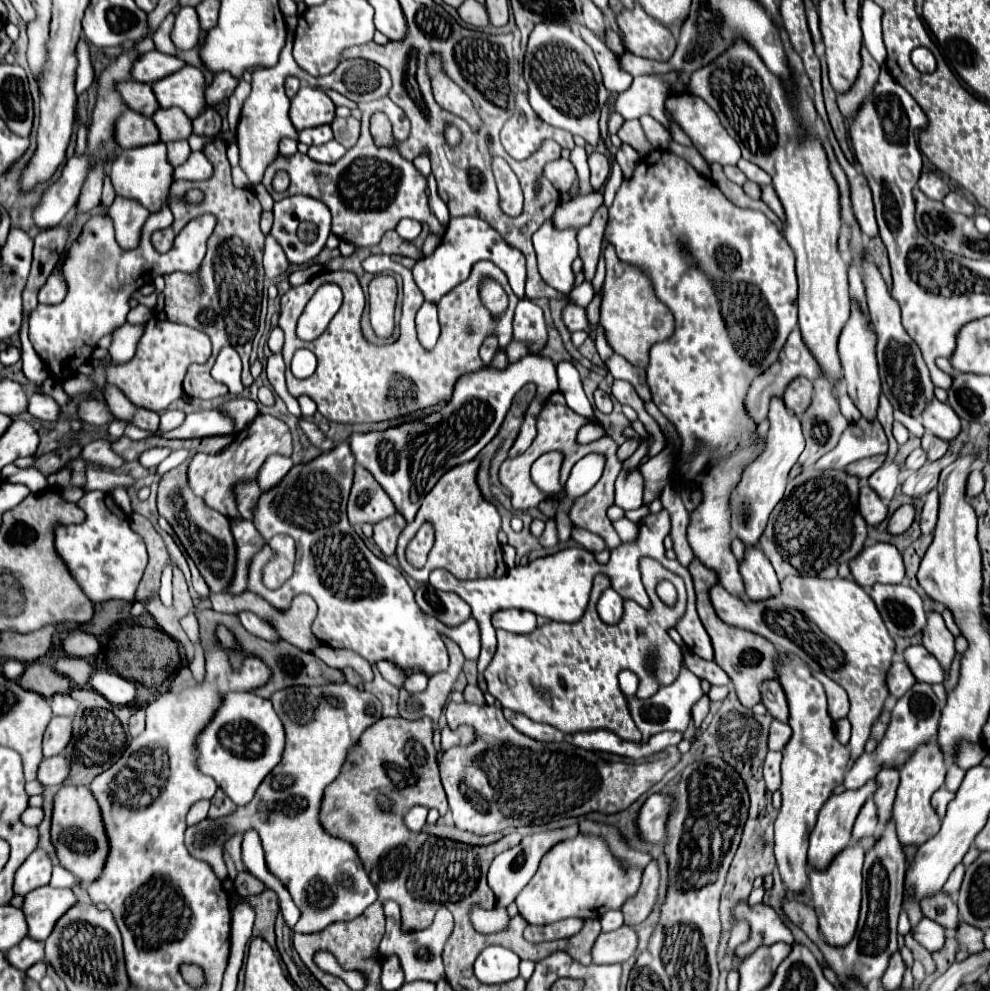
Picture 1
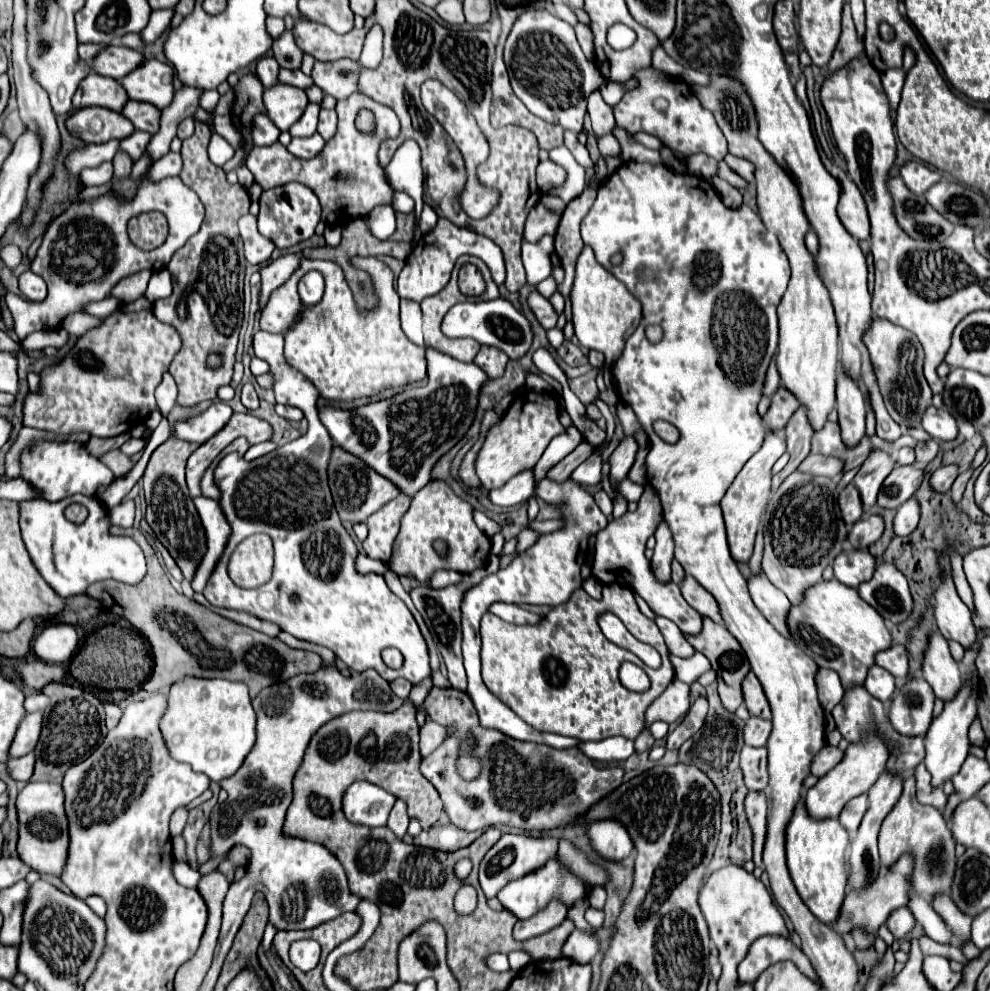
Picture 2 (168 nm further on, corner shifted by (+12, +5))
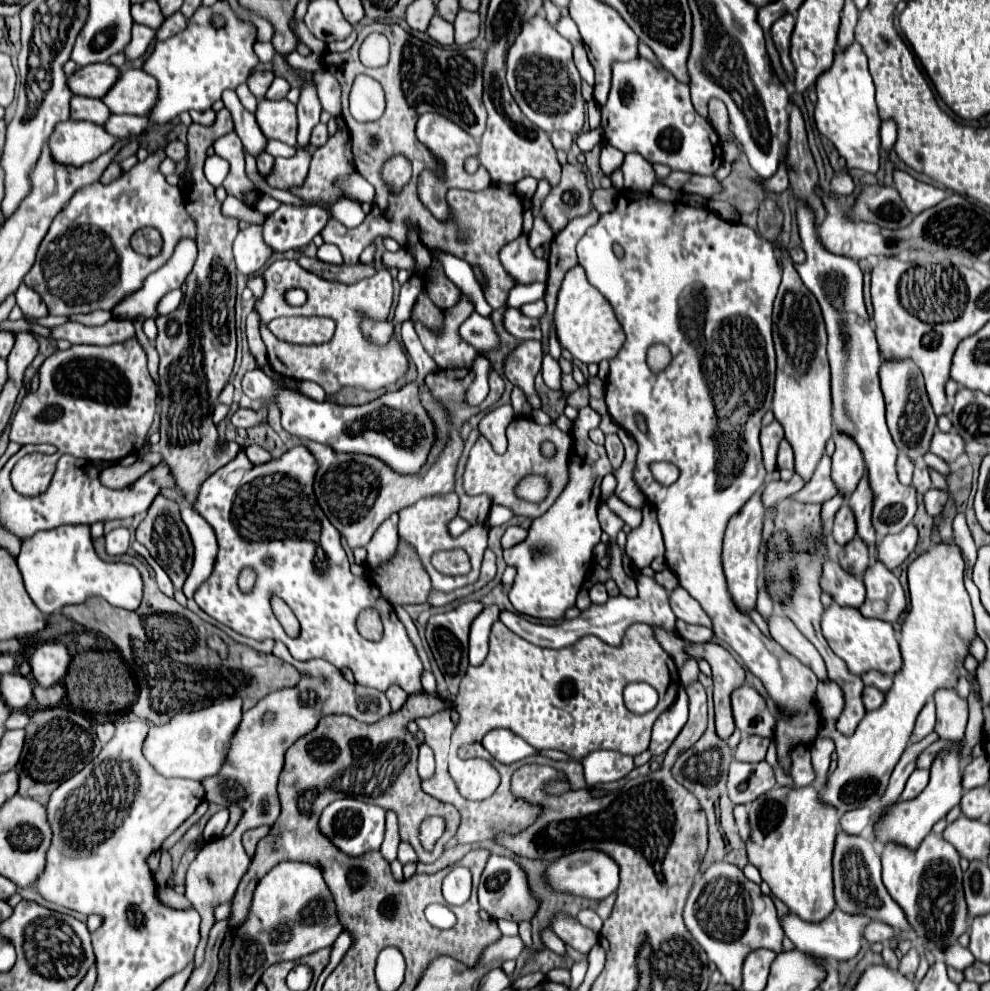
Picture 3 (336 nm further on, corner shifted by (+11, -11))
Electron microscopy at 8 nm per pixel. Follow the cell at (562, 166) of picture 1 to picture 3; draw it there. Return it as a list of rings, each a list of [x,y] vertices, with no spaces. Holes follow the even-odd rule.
[[[564,164],[560,184],[550,190],[542,204],[542,216],[552,232],[558,234],[570,220],[586,216],[592,210],[590,196],[586,174],[574,164]]]

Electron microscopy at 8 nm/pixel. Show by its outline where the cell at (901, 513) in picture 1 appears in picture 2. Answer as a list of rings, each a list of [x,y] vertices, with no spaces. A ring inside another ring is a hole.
[[[873,514],[867,520],[855,522],[855,526],[849,532],[849,542],[853,548],[867,548],[869,544],[873,544],[875,540],[881,538],[883,530],[885,530],[883,516]]]

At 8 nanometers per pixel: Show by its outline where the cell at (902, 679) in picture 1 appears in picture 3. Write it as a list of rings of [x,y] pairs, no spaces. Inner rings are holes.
[[[866,686],[862,690],[862,702],[864,702],[864,708],[866,710],[874,710],[874,708],[882,706],[882,700],[884,700],[884,694],[880,690],[870,688],[870,686]]]

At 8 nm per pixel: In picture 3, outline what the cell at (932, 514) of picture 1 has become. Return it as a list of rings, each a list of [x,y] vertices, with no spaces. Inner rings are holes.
[[[908,524],[902,532],[886,536],[880,544],[878,544],[878,556],[880,560],[886,564],[888,570],[898,568],[914,550],[916,546],[916,538],[918,538],[918,530],[914,524]]]

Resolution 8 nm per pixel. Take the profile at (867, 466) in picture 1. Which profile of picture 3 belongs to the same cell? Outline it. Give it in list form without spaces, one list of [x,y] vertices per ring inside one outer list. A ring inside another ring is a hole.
[[[794,474],[790,480],[768,480],[766,486],[764,486],[764,492],[762,492],[762,504],[766,508],[774,506],[776,502],[792,496],[794,492],[802,490],[802,478],[798,474]]]

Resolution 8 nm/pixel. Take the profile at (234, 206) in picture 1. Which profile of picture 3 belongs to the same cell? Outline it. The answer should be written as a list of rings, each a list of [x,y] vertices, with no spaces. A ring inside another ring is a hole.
[[[222,108],[216,112],[216,120],[210,126],[192,124],[188,128],[188,170],[190,170],[190,188],[186,194],[186,210],[190,218],[196,222],[196,242],[198,242],[198,260],[194,264],[194,270],[188,274],[186,282],[182,284],[182,302],[180,306],[166,314],[156,318],[158,326],[158,338],[156,338],[156,350],[160,354],[160,442],[158,452],[162,454],[162,460],[168,462],[176,474],[176,480],[180,488],[186,492],[188,502],[194,502],[194,496],[198,494],[200,482],[206,480],[212,472],[222,468],[222,464],[228,464],[240,450],[234,442],[218,442],[218,430],[212,424],[212,410],[216,406],[216,398],[222,392],[224,384],[228,382],[234,366],[236,356],[236,332],[234,332],[234,298],[236,298],[236,282],[234,282],[234,258],[232,258],[232,242],[238,234],[238,220],[226,218],[220,212],[220,202],[214,196],[214,186],[208,184],[204,178],[202,166],[206,160],[206,150],[226,132],[232,132],[232,120],[230,112]]]

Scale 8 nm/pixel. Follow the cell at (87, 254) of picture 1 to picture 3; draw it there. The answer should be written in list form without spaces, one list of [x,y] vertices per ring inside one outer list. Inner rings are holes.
[[[154,152],[152,158],[138,162],[132,170],[124,172],[118,180],[110,184],[94,182],[86,188],[80,188],[68,206],[58,212],[54,218],[48,234],[44,236],[32,272],[24,276],[24,284],[30,286],[40,294],[40,298],[48,304],[48,312],[54,316],[68,316],[68,314],[86,314],[92,310],[112,310],[120,300],[130,296],[132,292],[142,288],[146,276],[158,270],[174,252],[174,244],[182,236],[194,238],[194,222],[186,216],[184,210],[184,196],[178,188],[170,186],[166,178],[158,172],[158,164],[164,160],[164,152]],[[152,226],[164,238],[164,248],[158,256],[148,258],[132,250],[130,238],[136,230]]]

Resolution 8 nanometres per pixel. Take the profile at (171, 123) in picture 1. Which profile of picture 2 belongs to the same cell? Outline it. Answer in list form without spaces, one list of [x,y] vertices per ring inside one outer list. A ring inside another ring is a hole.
[[[129,100],[123,108],[123,114],[133,122],[135,130],[143,130],[149,134],[155,134],[159,130],[161,110],[153,104],[141,104],[141,102]]]

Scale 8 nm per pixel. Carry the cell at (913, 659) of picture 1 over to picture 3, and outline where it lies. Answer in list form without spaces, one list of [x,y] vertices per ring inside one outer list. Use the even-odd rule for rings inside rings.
[[[870,670],[870,672],[862,674],[862,682],[864,682],[864,686],[874,686],[874,688],[878,688],[882,692],[888,692],[890,684],[892,684],[892,678],[878,672],[878,670]]]

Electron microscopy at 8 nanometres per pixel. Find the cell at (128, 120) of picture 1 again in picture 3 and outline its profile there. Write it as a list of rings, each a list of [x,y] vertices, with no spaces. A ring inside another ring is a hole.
[[[66,120],[54,128],[48,148],[54,162],[82,166],[108,152],[116,142],[118,138],[110,136],[98,124]]]

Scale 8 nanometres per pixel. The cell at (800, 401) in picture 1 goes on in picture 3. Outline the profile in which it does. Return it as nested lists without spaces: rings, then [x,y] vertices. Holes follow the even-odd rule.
[[[776,420],[760,430],[762,460],[764,460],[764,468],[766,468],[768,474],[772,474],[776,470],[776,452],[778,452],[778,444],[780,444],[782,438],[784,438],[782,436],[782,426]]]

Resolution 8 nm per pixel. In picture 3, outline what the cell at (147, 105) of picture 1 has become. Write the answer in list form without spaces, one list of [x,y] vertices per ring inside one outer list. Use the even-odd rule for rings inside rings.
[[[74,96],[70,100],[70,118],[74,120],[88,120],[94,124],[104,124],[108,116],[110,116],[110,110],[106,108],[106,104],[102,104],[102,100],[82,98],[82,96]]]

